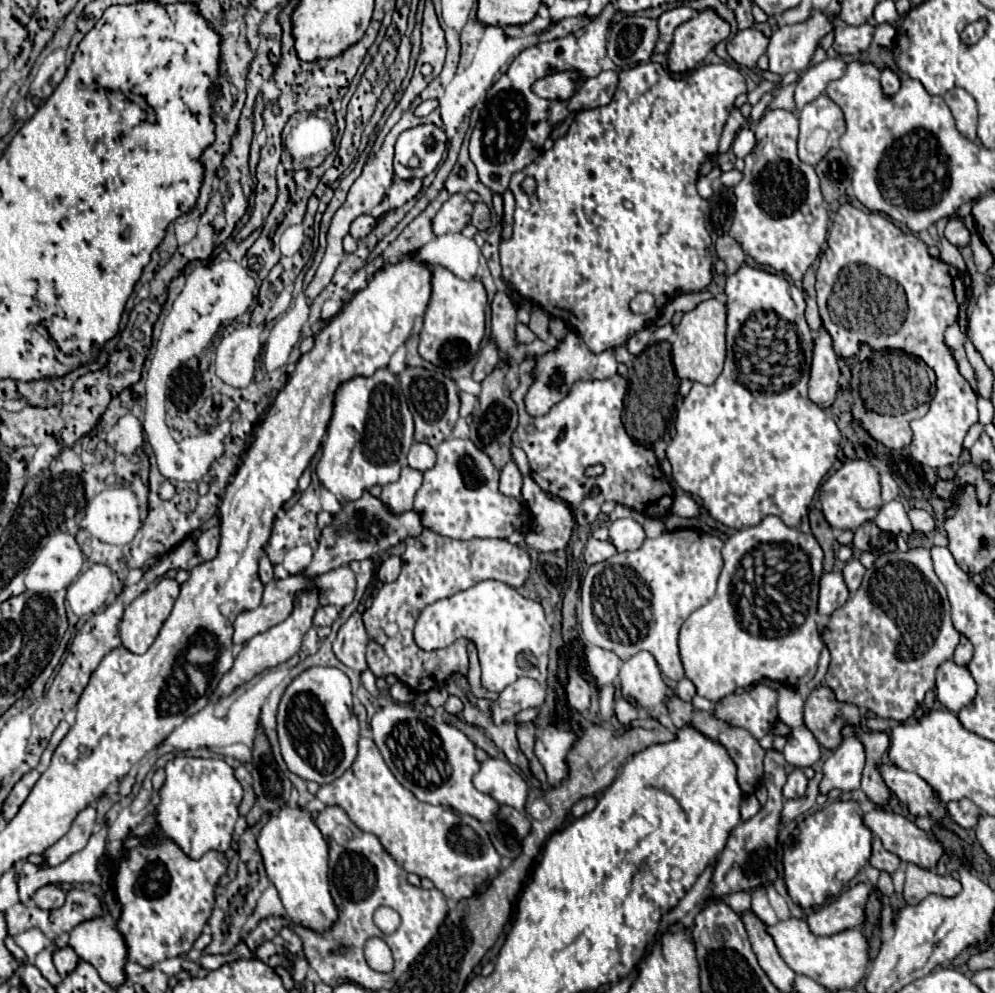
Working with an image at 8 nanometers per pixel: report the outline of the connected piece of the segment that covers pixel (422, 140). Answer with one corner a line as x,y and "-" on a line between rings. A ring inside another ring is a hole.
434,124
404,130
396,140
394,174
404,180
428,176
438,168
446,142
446,134

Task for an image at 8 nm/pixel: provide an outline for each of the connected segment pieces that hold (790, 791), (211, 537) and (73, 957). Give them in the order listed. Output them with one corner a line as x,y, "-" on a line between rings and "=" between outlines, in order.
794,768
794,770
788,774
788,782
786,782
784,788
782,788
784,798
786,798
786,800
792,800
792,798
804,796
806,784
808,784
808,778
804,776
804,770
802,770
802,768
=
208,528
198,536
196,550
204,560
212,560
218,552
218,544
220,544
220,530
218,528
=
62,946
62,948
58,948
58,950
52,954
52,960
54,960
54,966
56,966
58,974
60,974
60,976
66,976
66,974
70,974
70,972
76,968
76,964
78,964
78,954
76,954
70,946

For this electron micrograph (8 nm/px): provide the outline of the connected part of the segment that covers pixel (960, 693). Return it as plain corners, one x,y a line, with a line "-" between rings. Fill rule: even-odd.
952,660
942,662
936,670
936,696
950,712
968,706
976,696
976,682
968,668
956,666

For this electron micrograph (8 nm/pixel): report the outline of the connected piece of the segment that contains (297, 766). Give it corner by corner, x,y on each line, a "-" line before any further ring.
312,666
294,678
278,706
278,742
290,772
304,780
330,784
340,778
356,760
358,718
352,712
348,676
330,666

